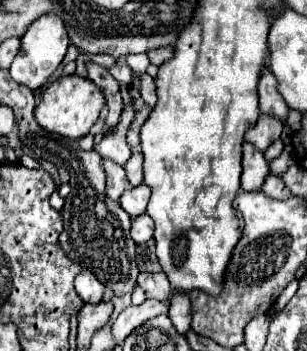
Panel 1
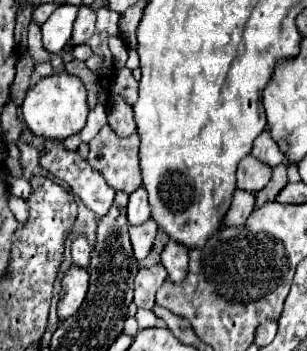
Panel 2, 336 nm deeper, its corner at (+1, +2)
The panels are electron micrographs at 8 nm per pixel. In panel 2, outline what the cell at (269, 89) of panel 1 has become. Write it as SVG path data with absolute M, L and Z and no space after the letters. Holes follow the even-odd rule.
M264 130L256 140L254 140L254 148L252 154L266 162L268 166L276 166L276 164L284 164L286 162L286 154L278 148L278 144L274 142L274 138L270 136L270 130Z

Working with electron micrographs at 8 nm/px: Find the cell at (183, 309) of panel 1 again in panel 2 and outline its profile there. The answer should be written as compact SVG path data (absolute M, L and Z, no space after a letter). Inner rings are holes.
M170 240L162 252L162 266L168 270L168 278L174 280L174 284L180 284L188 274L188 250Z

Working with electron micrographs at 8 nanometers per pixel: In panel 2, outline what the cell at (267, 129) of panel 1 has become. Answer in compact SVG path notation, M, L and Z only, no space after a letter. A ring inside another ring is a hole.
M252 154L242 158L238 164L238 188L258 192L270 182L270 176L272 176L272 168L260 162Z

